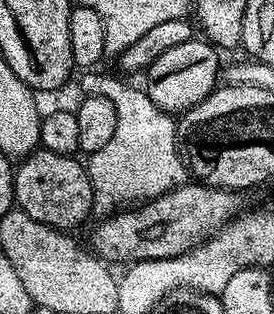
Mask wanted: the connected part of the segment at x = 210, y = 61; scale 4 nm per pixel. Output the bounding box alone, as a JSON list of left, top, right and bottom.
[147,37,223,113]

